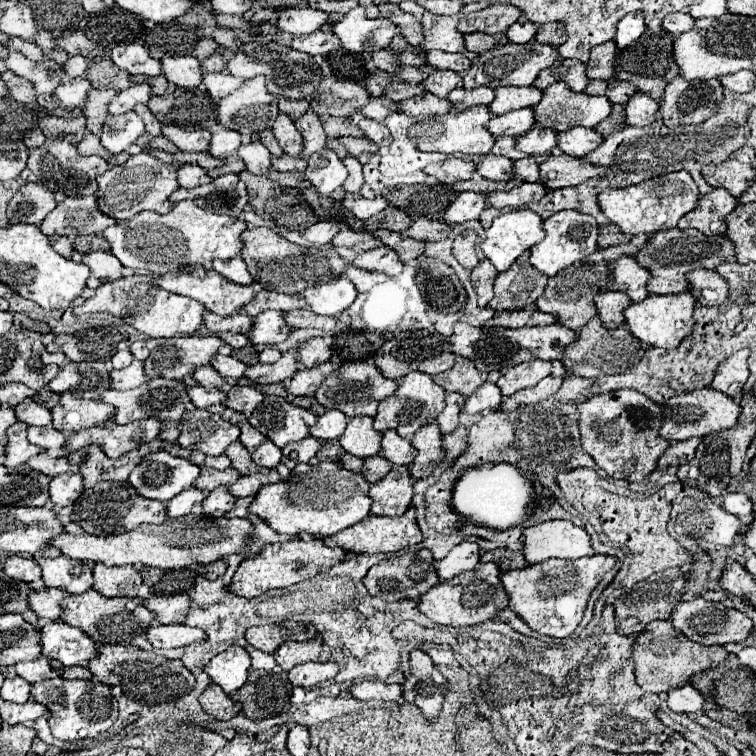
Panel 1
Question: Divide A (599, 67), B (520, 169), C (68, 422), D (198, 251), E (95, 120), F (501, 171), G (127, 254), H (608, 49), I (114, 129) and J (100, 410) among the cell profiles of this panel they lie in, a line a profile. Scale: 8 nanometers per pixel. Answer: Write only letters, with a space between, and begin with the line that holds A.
A H
B
C J
D G
E
F
I

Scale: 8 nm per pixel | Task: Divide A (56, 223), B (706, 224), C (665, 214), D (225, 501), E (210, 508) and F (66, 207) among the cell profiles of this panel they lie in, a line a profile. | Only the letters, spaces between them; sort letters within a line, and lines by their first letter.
A F
B
C
D E

